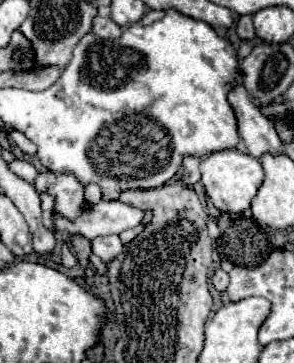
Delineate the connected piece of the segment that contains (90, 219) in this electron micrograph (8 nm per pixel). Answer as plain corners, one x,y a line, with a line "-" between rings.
99,201
97,205
87,207
75,219
67,219
57,211
53,211
51,217
59,231
93,239
99,235
111,235
121,233
125,229
133,229
141,223
143,211
129,207
121,201

